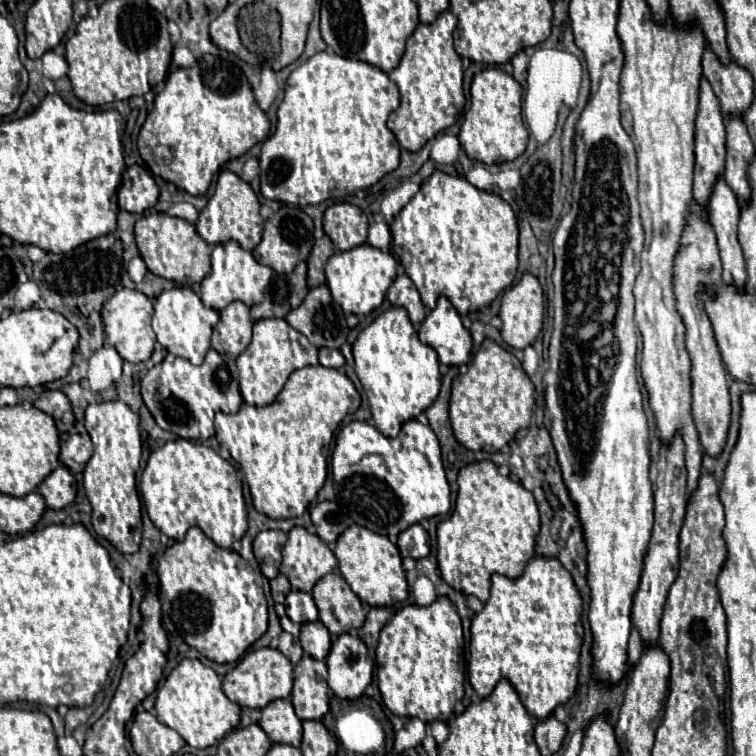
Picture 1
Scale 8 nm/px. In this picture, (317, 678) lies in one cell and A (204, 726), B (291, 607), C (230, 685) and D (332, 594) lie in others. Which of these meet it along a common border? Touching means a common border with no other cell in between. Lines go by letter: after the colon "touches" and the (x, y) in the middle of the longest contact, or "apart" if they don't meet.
A: apart
B: apart
C: touches (293, 681)
D: apart

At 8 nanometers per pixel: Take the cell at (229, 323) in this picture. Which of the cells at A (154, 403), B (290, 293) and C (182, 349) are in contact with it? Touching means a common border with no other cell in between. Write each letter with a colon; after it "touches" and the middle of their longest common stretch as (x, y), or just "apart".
A: touches (223, 355)
B: touches (250, 315)
C: touches (212, 330)

